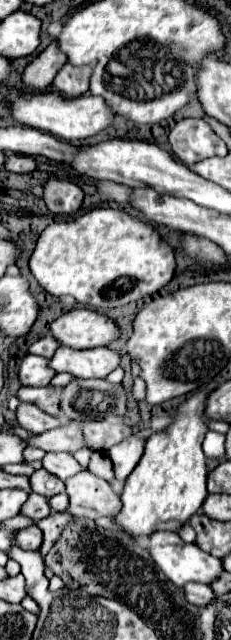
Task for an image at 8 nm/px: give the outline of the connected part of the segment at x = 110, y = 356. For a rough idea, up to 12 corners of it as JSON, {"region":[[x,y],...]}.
{"region":[[60,347],[50,367],[74,377],[106,377],[120,365],[108,347]]}

